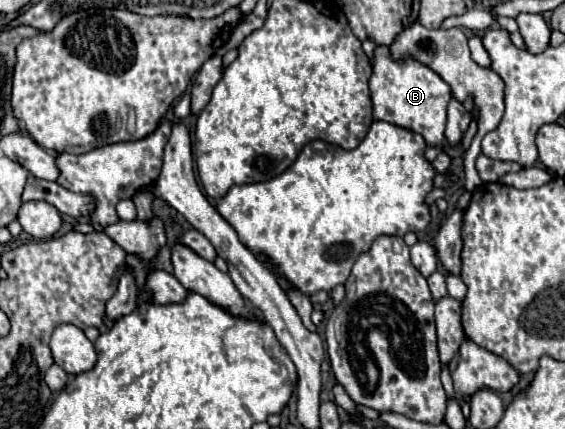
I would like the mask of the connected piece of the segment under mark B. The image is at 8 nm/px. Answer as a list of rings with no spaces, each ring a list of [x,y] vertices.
[[[378,45],[374,49],[374,59],[372,59],[370,93],[374,105],[374,119],[388,121],[406,127],[410,131],[416,131],[426,139],[428,145],[444,143],[444,125],[446,125],[446,107],[450,101],[450,87],[430,67],[418,63],[412,57],[394,61],[390,55],[390,47]]]

